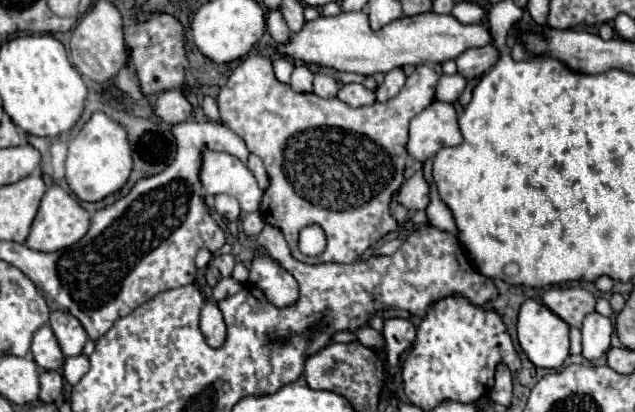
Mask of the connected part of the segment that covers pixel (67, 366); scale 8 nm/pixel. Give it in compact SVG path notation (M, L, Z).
M76 355L76 357L68 357L64 363L64 379L70 385L76 385L90 369L90 361L86 355Z

